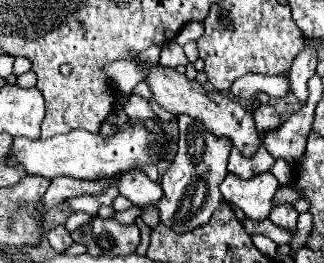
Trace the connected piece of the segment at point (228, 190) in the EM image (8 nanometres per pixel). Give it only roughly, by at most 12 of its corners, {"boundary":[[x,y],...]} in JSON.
{"boundary":[[260,173],[220,183],[224,201],[248,219],[266,219],[278,179]]}

